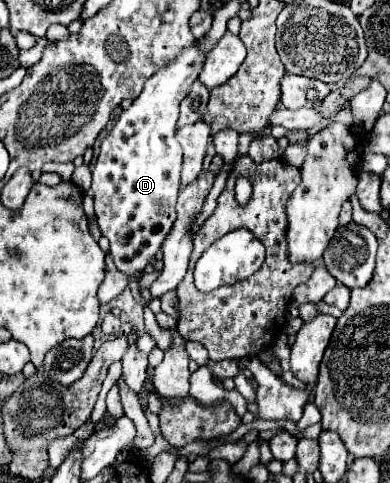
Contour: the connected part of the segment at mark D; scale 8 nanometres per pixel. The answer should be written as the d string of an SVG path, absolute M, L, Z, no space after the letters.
M197 41L191 49L183 51L173 63L169 63L167 69L157 71L143 87L141 95L131 103L129 109L121 113L111 133L101 143L101 153L95 161L93 169L93 201L95 201L95 217L101 233L111 243L111 257L121 273L127 275L127 279L141 275L143 269L153 261L155 253L161 249L163 239L167 237L167 231L171 231L177 211L175 201L181 187L181 165L183 165L183 151L181 145L175 139L177 133L177 119L179 119L179 103L189 93L191 83L197 79L201 65L205 57L197 49Z

